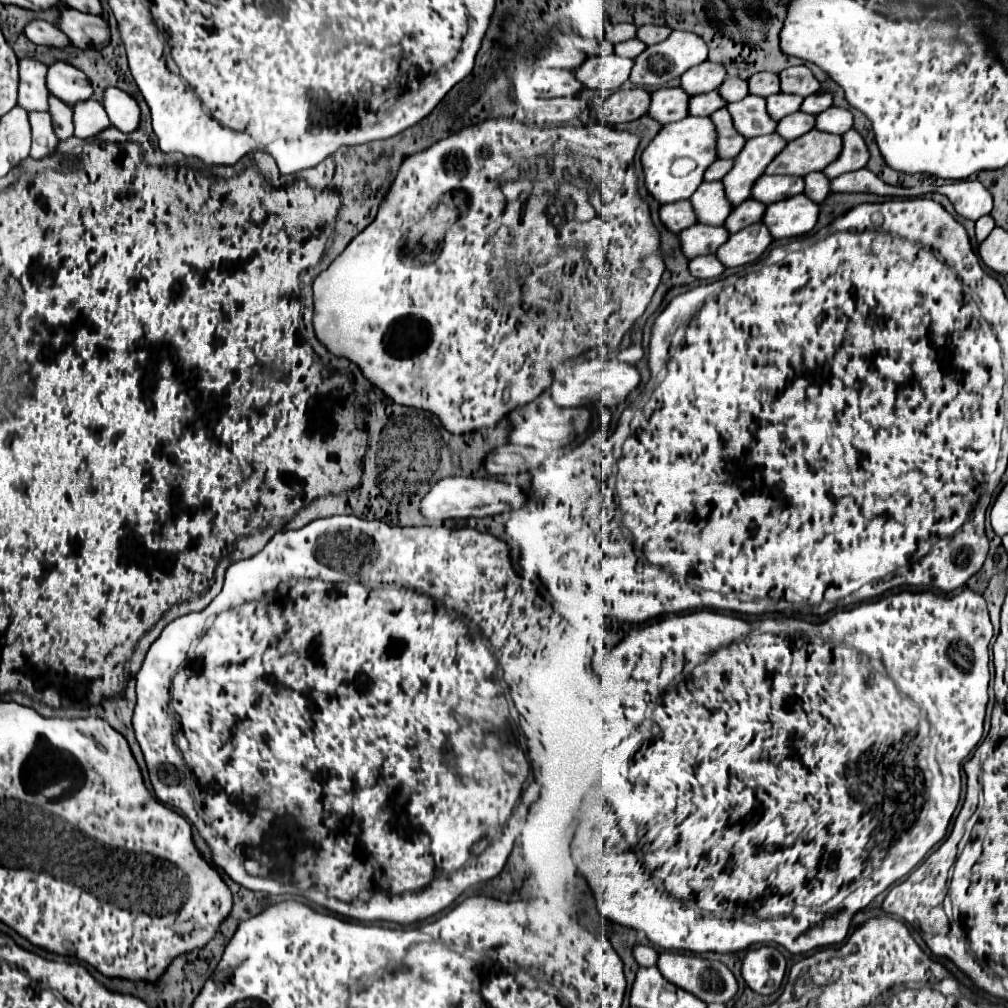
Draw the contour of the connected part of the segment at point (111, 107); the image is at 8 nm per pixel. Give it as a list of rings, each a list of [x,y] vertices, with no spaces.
[[[106,88],[102,94],[102,106],[110,118],[110,124],[120,132],[132,132],[138,128],[140,108],[130,94],[118,88]]]

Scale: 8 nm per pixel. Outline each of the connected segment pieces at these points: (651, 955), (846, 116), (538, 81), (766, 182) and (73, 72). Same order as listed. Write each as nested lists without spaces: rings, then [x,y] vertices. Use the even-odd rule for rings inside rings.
[[[642,944],[634,946],[632,954],[634,954],[634,960],[636,960],[640,966],[654,966],[656,960],[658,960],[658,952],[656,952],[654,948],[642,946]]]
[[[830,106],[828,110],[816,116],[814,128],[822,132],[830,132],[830,134],[844,134],[848,128],[852,128],[852,114],[844,108]]]
[[[536,68],[530,78],[530,88],[538,98],[558,98],[578,94],[582,90],[582,84],[570,70]]]
[[[760,176],[752,186],[752,198],[762,204],[772,204],[804,192],[804,180],[800,176]]]
[[[54,62],[48,66],[46,86],[54,96],[70,106],[78,100],[88,100],[92,96],[92,86],[84,72],[66,62]]]

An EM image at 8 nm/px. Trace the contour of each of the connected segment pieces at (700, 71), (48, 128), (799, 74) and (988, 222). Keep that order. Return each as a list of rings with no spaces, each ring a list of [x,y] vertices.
[[[702,62],[698,66],[688,68],[688,72],[684,72],[684,76],[680,78],[680,86],[688,92],[688,96],[696,96],[716,90],[724,82],[724,78],[726,78],[726,70],[722,64]]]
[[[30,112],[28,116],[30,128],[32,128],[32,148],[30,156],[32,158],[42,158],[48,156],[56,150],[58,138],[52,130],[52,120],[48,112]]]
[[[792,66],[780,72],[780,90],[786,94],[810,96],[820,90],[818,80],[812,76],[810,68],[806,66]]]
[[[982,216],[980,220],[976,220],[976,240],[982,242],[994,228],[994,220],[992,216]]]

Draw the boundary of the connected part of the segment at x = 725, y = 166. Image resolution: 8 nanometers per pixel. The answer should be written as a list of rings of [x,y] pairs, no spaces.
[[[716,160],[716,162],[712,162],[708,166],[708,172],[704,172],[704,180],[708,180],[708,182],[722,180],[728,174],[728,170],[732,168],[732,164],[734,164],[734,160]]]

